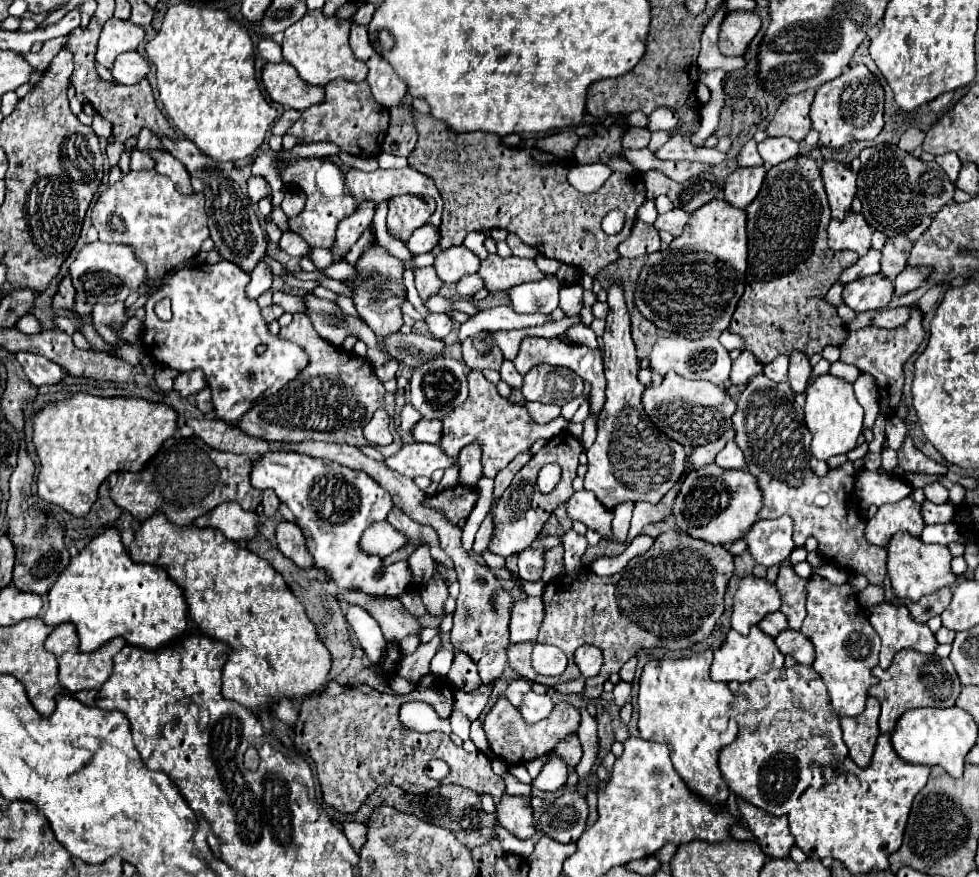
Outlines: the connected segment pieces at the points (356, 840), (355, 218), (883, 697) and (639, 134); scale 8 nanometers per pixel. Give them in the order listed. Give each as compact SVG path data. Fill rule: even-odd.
M346 822L346 824L342 824L342 832L352 842L352 848L358 852L358 846L362 846L362 838L366 838L364 824L362 822Z
M362 206L362 210L356 210L338 224L334 246L330 248L334 262L340 262L348 254L350 246L354 246L354 242L362 236L366 226L370 226L372 218L374 218L374 206Z
M902 650L894 656L888 670L884 670L884 676L876 686L870 686L868 694L878 698L882 704L880 714L880 732L892 732L896 720L910 708L922 708L922 706L936 706L936 708L950 708L954 706L958 694L960 694L960 682L954 672L954 666L948 658L938 658L936 654L922 654L916 650Z
M626 128L622 146L624 148L646 148L650 142L650 132L644 128Z

